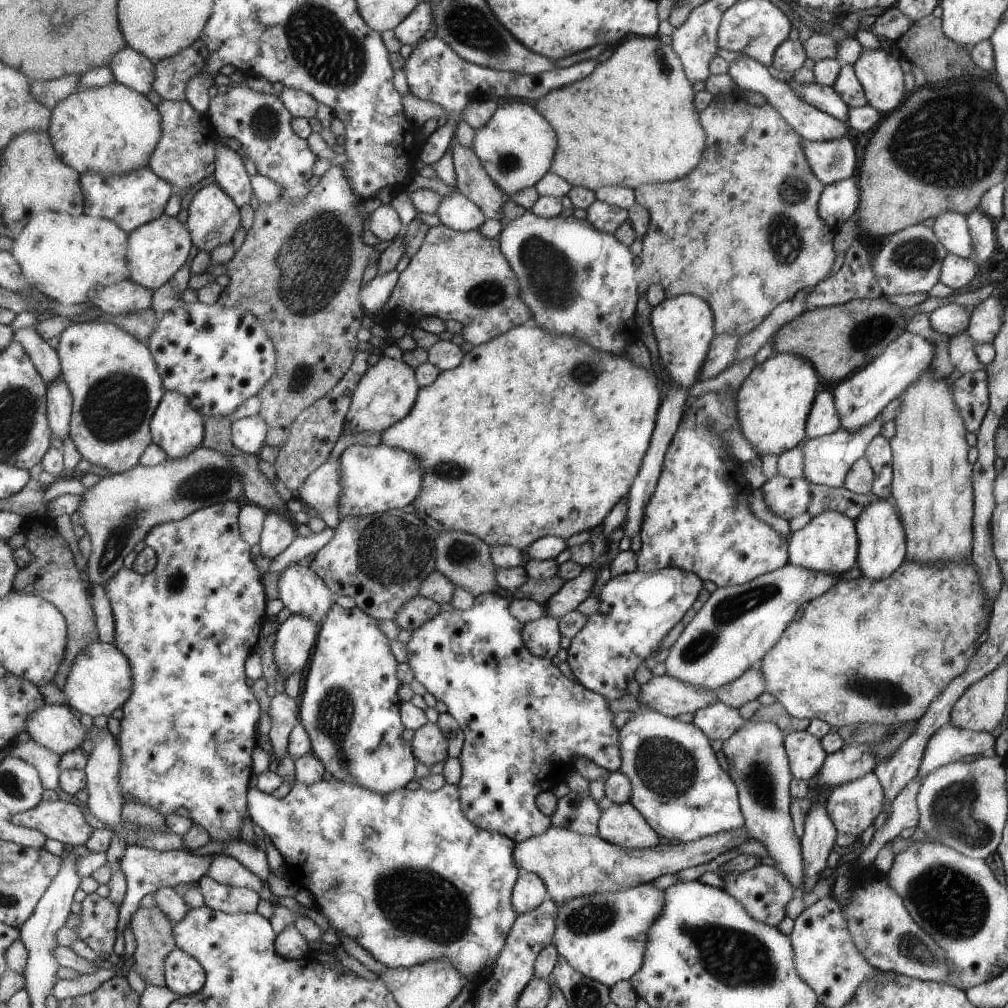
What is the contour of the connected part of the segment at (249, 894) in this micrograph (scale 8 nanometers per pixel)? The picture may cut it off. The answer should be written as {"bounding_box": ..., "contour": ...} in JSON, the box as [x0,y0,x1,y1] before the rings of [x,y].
{"bounding_box":[198,875,260,913],"contour":[[[204,875],[198,881],[204,905],[225,913],[255,912],[260,902],[258,891],[246,887],[226,886]]]}

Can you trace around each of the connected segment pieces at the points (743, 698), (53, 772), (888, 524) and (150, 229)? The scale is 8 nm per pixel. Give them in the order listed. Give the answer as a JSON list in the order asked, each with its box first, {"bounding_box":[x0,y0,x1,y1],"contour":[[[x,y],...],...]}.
[{"bounding_box":[715,665,766,708],"contour":[[[755,665],[746,670],[740,678],[720,686],[720,689],[715,689],[715,692],[718,701],[732,708],[739,708],[749,700],[757,699],[765,690],[766,678],[762,674],[762,668]]]},{"bounding_box":[10,738,78,804],"contour":[[[33,738],[28,742],[18,742],[11,750],[10,756],[21,758],[37,766],[41,771],[46,788],[58,792],[60,800],[74,804],[78,802],[77,798],[73,794],[66,793],[61,785],[63,754],[42,746]]]},{"bounding_box":[855,498,908,580],"contour":[[[875,498],[872,504],[862,508],[862,514],[855,520],[857,535],[860,539],[860,556],[857,558],[862,576],[868,580],[884,580],[893,574],[905,561],[908,539],[905,524],[898,514],[898,506],[894,502]]]},{"bounding_box":[128,214,193,291],"contour":[[[162,214],[162,217],[157,220],[148,222],[129,233],[130,274],[128,274],[128,277],[132,282],[154,291],[164,285],[166,281],[169,281],[173,274],[184,266],[193,245],[189,228],[184,225],[176,216]]]}]

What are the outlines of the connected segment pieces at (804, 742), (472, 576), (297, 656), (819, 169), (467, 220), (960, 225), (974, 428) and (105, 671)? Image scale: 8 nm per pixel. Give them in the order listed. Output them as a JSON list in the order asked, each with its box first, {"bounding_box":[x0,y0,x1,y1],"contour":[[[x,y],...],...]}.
[{"bounding_box":[785,731,826,780],"contour":[[[806,731],[785,734],[785,749],[789,755],[790,770],[794,779],[809,780],[825,764],[826,754],[821,739]]]},{"bounding_box":[436,530,498,597],"contour":[[[448,530],[440,531],[436,544],[437,571],[444,574],[450,582],[468,590],[474,597],[495,592],[498,582],[496,582],[496,566],[492,562],[489,544],[476,535]]]},{"bounding_box":[273,614,320,682],"contour":[[[291,614],[276,631],[273,656],[284,682],[292,674],[302,674],[313,657],[312,646],[317,644],[320,625],[302,614]]]},{"bounding_box":[802,138,856,186],"contour":[[[834,138],[829,141],[804,139],[802,148],[806,152],[813,172],[826,186],[842,182],[856,172],[856,150],[848,138]]]},{"bounding_box":[436,191,487,232],"contour":[[[460,191],[442,197],[442,204],[438,206],[436,214],[442,225],[458,232],[478,230],[487,219],[478,205]]]},{"bounding_box":[933,212,974,258],"contour":[[[942,212],[934,219],[933,230],[948,253],[964,258],[970,258],[974,254],[973,236],[970,234],[967,215]]]},{"bounding_box":[953,369,989,432],"contour":[[[978,369],[960,376],[953,382],[954,404],[968,432],[978,432],[989,407],[987,371]]]},{"bounding_box":[63,641,134,719],"contour":[[[104,641],[90,644],[78,658],[68,676],[68,684],[63,688],[68,705],[83,714],[107,716],[110,719],[118,708],[124,708],[129,700],[134,686],[133,671],[130,670],[129,659],[126,653],[116,644]]]}]

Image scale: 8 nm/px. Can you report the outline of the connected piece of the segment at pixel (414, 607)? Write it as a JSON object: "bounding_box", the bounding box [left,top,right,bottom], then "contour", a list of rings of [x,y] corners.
{"bounding_box":[395,595,442,632],"contour":[[[418,595],[416,598],[410,598],[410,602],[406,602],[406,606],[402,606],[402,610],[398,612],[395,621],[402,630],[411,630],[414,632],[424,622],[432,620],[434,616],[438,616],[440,612],[442,610],[440,610],[437,602]]]}

